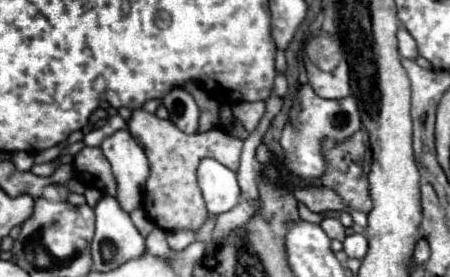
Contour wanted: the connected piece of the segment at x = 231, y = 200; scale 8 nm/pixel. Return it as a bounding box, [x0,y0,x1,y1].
[198,158,240,216]

